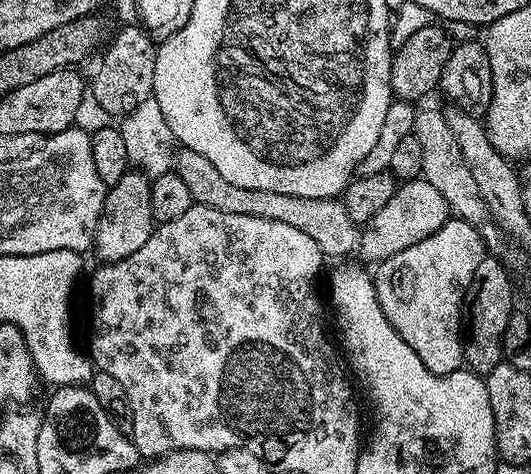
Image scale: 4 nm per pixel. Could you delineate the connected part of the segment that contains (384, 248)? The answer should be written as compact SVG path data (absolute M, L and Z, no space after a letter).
M426 179L399 183L392 198L361 229L360 256L373 262L387 260L392 254L400 254L400 250L408 250L408 246L416 246L416 242L440 230L440 226L444 226L451 216L451 210L444 202L444 194L440 194L440 190L436 190L436 186L432 186Z

